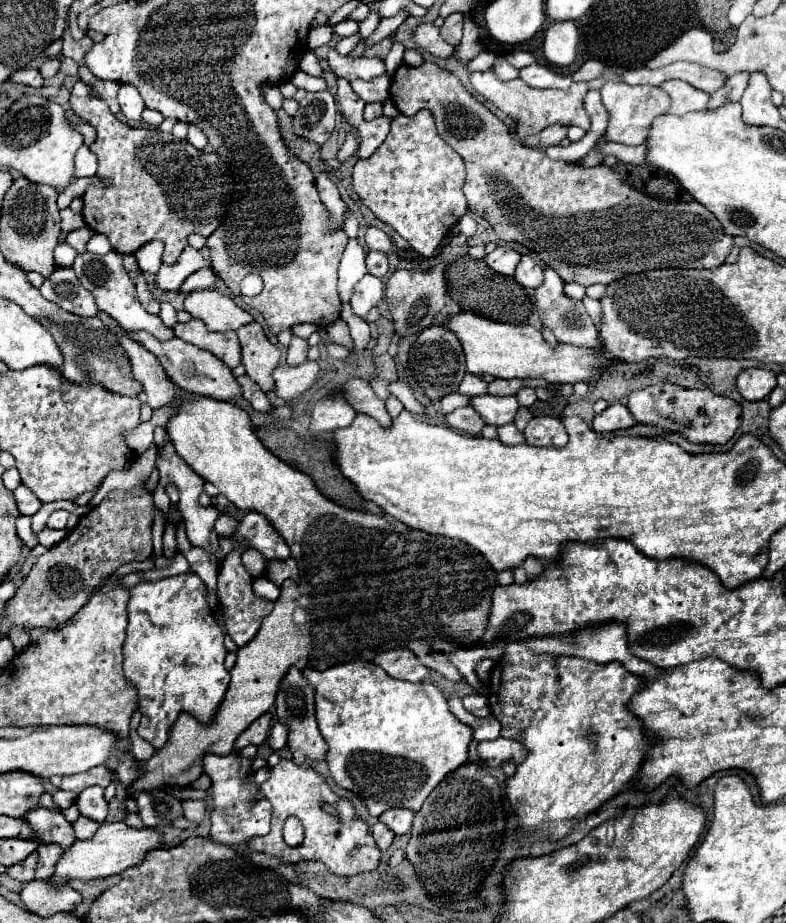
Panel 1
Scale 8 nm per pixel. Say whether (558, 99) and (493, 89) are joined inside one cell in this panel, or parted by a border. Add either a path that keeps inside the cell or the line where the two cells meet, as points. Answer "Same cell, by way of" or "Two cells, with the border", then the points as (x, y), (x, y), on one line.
Same cell, by way of (526, 106)

